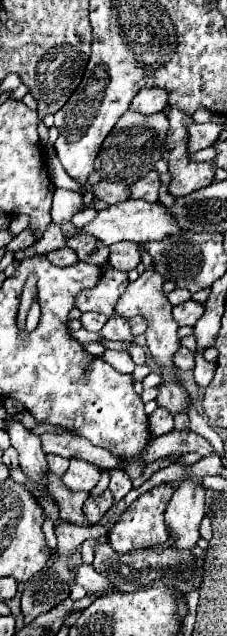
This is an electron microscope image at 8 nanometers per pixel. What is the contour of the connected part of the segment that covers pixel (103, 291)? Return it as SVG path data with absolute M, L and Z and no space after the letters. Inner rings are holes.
M103 267L99 283L91 289L81 291L75 299L75 307L81 313L97 311L97 313L103 313L103 315L111 317L113 315L113 305L123 295L127 285L129 285L127 273L117 271L113 267Z

